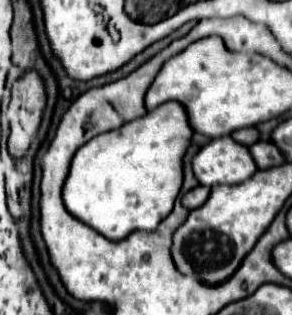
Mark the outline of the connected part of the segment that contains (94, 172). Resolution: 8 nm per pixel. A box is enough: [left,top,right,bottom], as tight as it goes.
[63,102,193,240]

